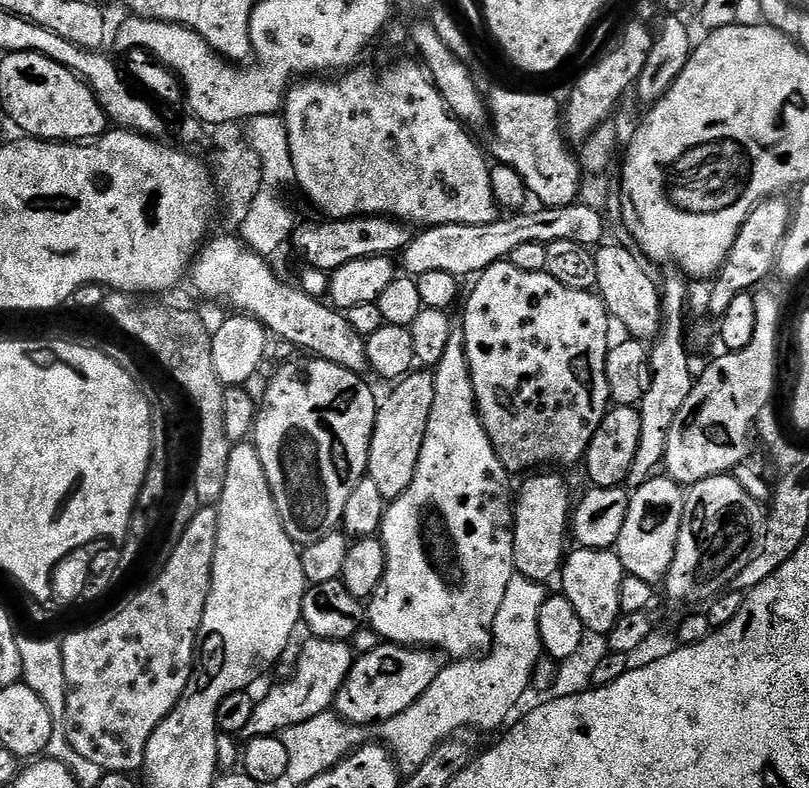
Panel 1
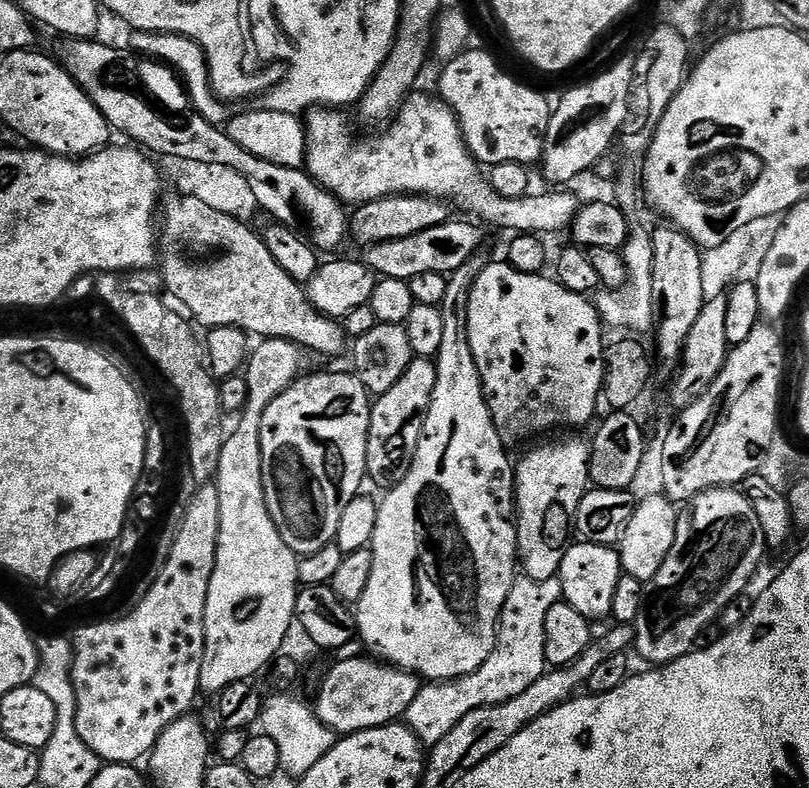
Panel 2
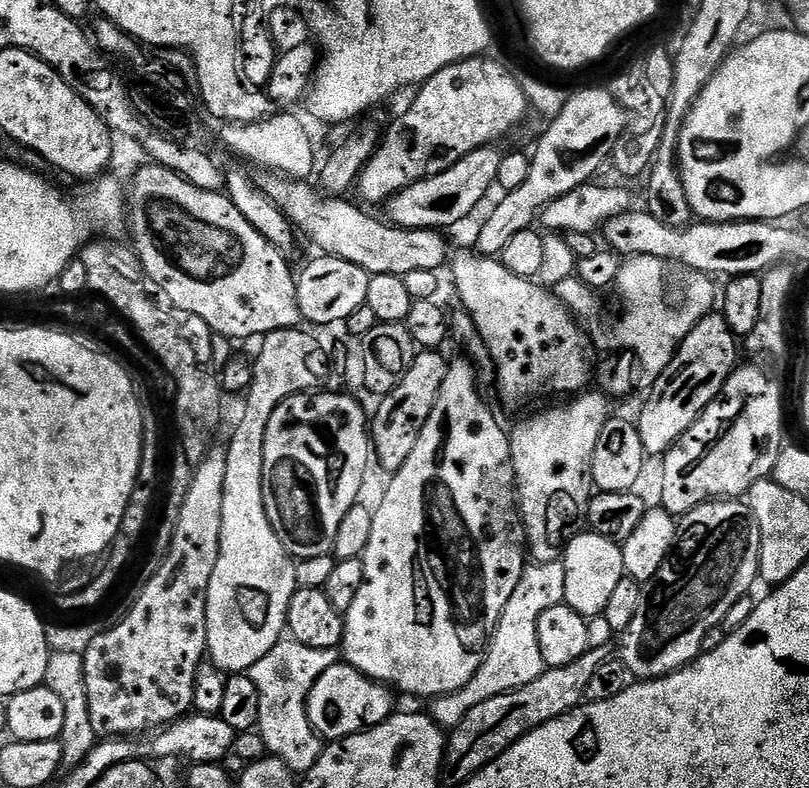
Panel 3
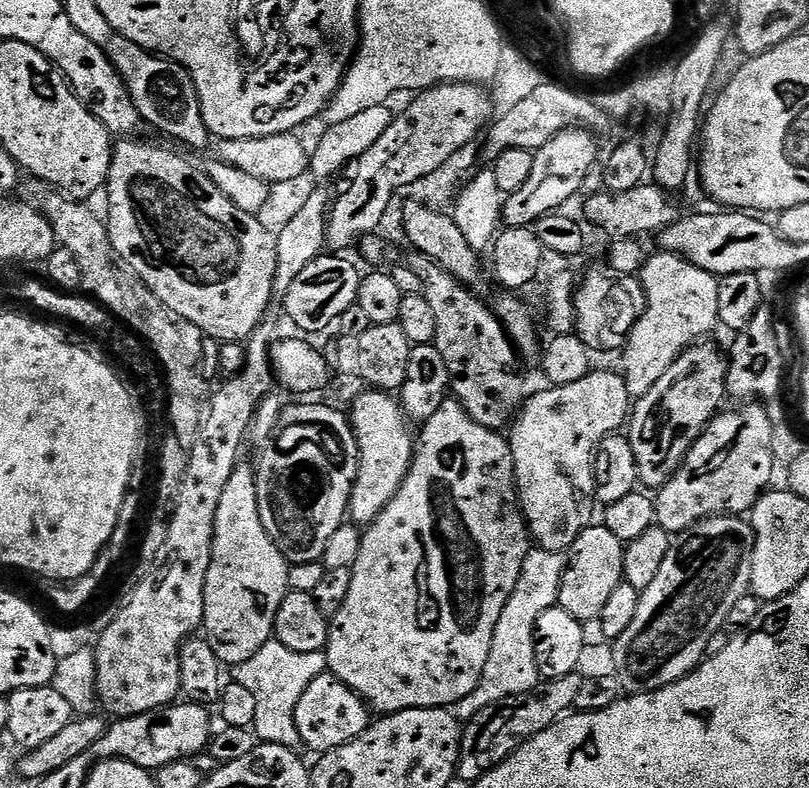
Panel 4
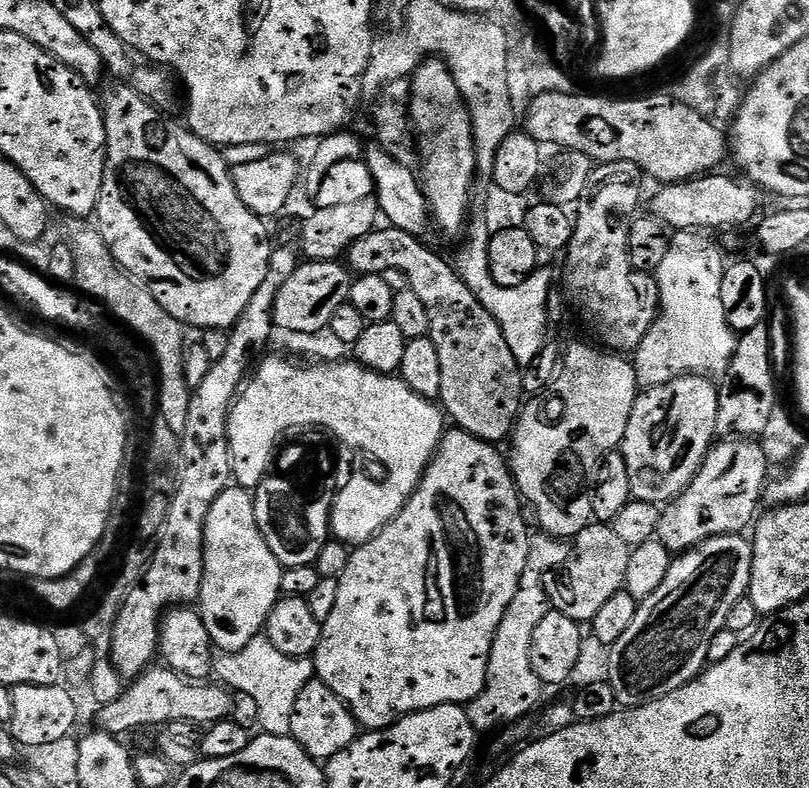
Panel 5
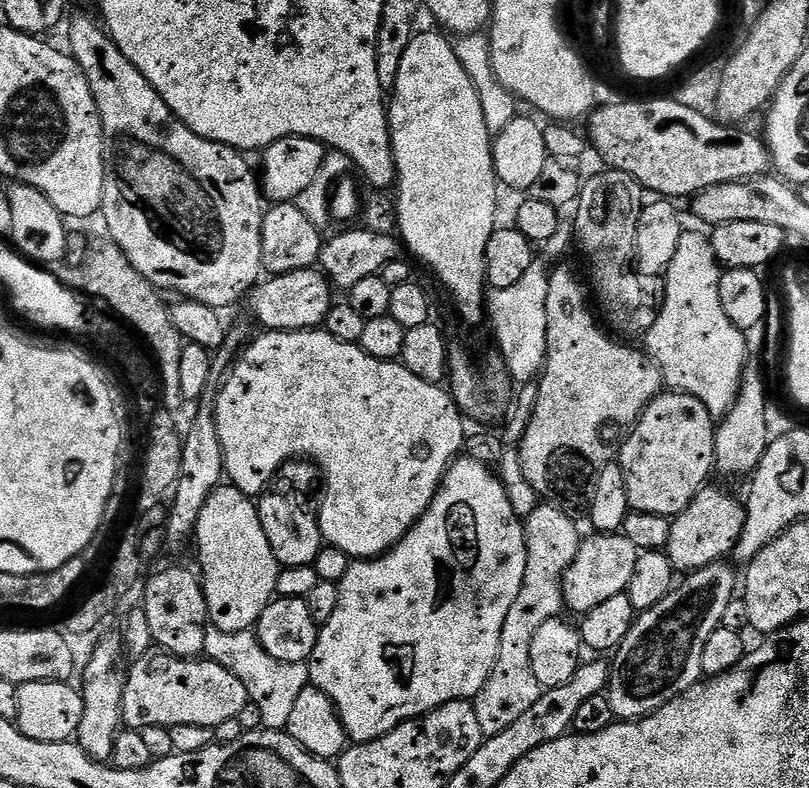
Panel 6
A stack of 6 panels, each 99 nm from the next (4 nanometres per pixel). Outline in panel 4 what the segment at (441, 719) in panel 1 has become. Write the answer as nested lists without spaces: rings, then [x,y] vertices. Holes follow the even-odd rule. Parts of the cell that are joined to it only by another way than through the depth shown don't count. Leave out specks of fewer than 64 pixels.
[[[536,546],[526,554],[522,562],[522,574],[506,606],[502,606],[502,618],[498,618],[498,626],[494,626],[494,642],[490,646],[490,658],[486,658],[486,670],[482,670],[478,686],[454,706],[457,720],[470,721],[486,710],[486,706],[503,704],[509,696],[524,696],[541,682],[538,662],[534,662],[534,630],[538,626],[538,618],[542,618],[546,610],[557,607],[560,583],[567,568],[565,553],[547,552]]]

